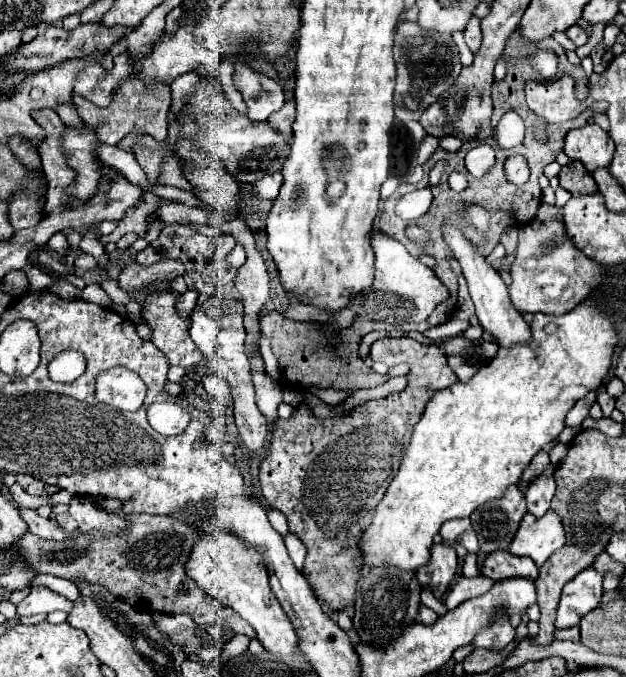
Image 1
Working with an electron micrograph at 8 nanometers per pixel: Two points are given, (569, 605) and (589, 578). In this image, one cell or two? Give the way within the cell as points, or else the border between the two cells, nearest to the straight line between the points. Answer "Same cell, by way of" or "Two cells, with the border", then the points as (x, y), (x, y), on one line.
Same cell, by way of (578, 600), (578, 580)

